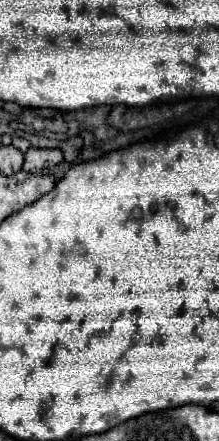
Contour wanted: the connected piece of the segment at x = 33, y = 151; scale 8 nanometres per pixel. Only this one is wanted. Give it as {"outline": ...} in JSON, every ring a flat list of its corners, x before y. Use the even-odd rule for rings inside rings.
{"outline":[[28,148,24,154,24,170,36,172,46,166,54,166,64,160,64,154,60,148]]}

